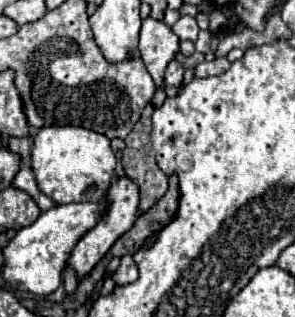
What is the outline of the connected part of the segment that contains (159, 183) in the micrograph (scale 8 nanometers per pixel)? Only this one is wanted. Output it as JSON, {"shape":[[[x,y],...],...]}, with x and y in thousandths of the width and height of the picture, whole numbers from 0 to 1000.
{"shape":[[[553,281],[532,287],[532,300],[519,306],[519,319],[492,338],[478,375],[458,388],[451,413],[424,432],[424,470],[417,470],[417,495],[410,495],[410,514],[417,514],[417,533],[424,546],[471,584],[471,603],[478,603],[478,647],[471,659],[478,666],[498,666],[505,653],[519,653],[519,640],[566,603],[566,552],[539,533],[532,508],[525,508],[525,489],[519,489],[519,464],[512,464],[512,438],[505,438],[505,420],[512,420],[512,363],[519,350],[553,325],[566,300],[553,293]]]}

